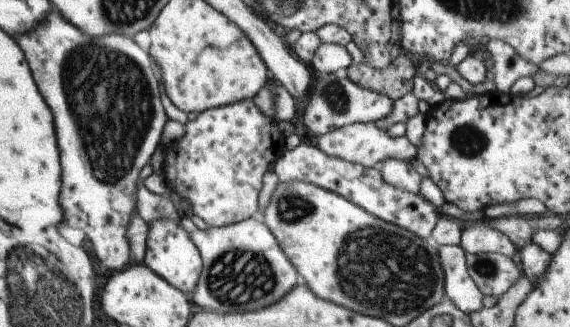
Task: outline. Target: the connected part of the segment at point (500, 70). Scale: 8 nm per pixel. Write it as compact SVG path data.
M489 39L487 55L490 68L493 70L493 82L496 91L501 94L509 93L513 81L521 76L532 76L538 69L533 63L527 63L517 56L514 49L501 39Z

